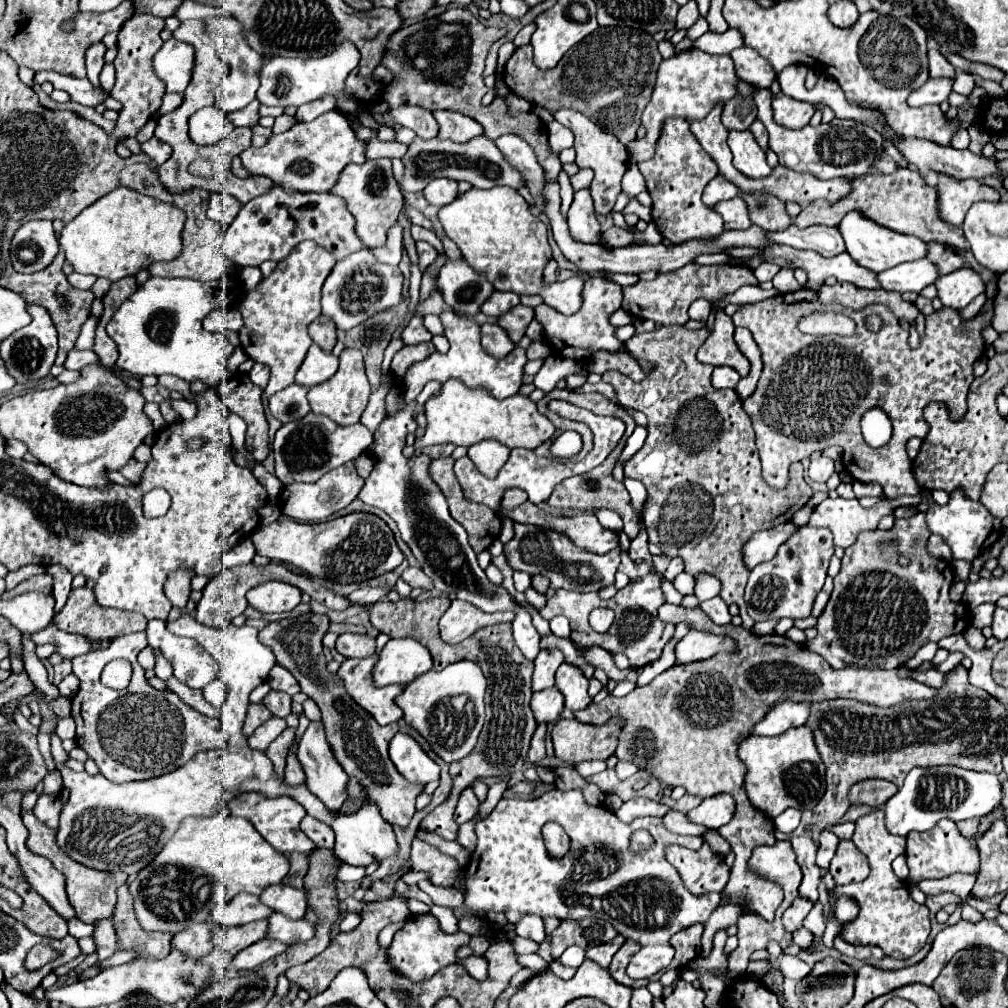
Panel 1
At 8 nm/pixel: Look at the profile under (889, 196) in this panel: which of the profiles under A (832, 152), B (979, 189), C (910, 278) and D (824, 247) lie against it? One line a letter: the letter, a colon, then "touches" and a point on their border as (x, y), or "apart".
A: touches (861, 175)
B: touches (940, 214)
C: apart
D: touches (814, 225)

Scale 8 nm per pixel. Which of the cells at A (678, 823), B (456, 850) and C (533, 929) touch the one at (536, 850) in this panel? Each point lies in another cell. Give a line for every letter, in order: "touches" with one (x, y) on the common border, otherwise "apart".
A: touches (678, 833)
B: touches (467, 861)
C: touches (529, 913)

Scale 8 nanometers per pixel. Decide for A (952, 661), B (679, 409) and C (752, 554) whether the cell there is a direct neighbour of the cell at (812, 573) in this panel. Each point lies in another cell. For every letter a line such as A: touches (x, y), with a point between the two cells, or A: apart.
A: apart
B: touches (744, 600)
C: touches (776, 550)

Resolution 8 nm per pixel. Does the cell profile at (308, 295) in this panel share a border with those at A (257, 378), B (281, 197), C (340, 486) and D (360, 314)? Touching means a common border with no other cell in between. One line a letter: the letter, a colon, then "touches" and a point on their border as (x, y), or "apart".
A: touches (269, 372)
B: touches (316, 243)
C: apart
D: touches (322, 286)

